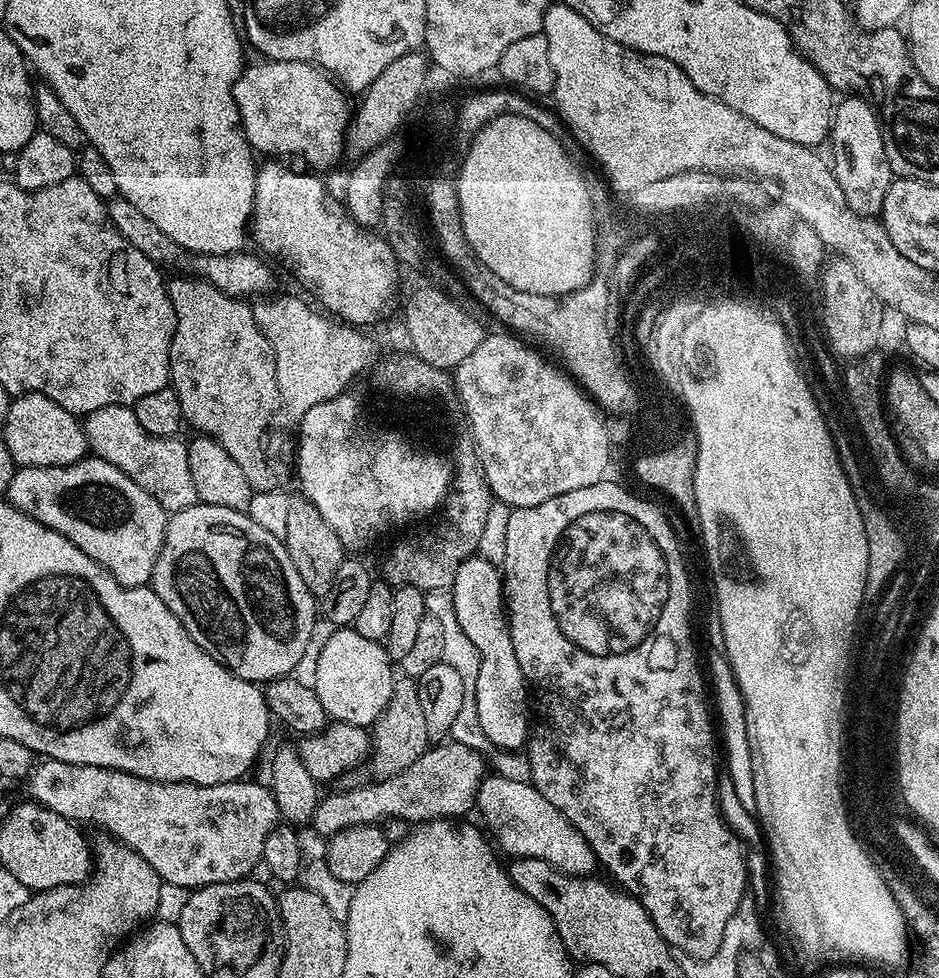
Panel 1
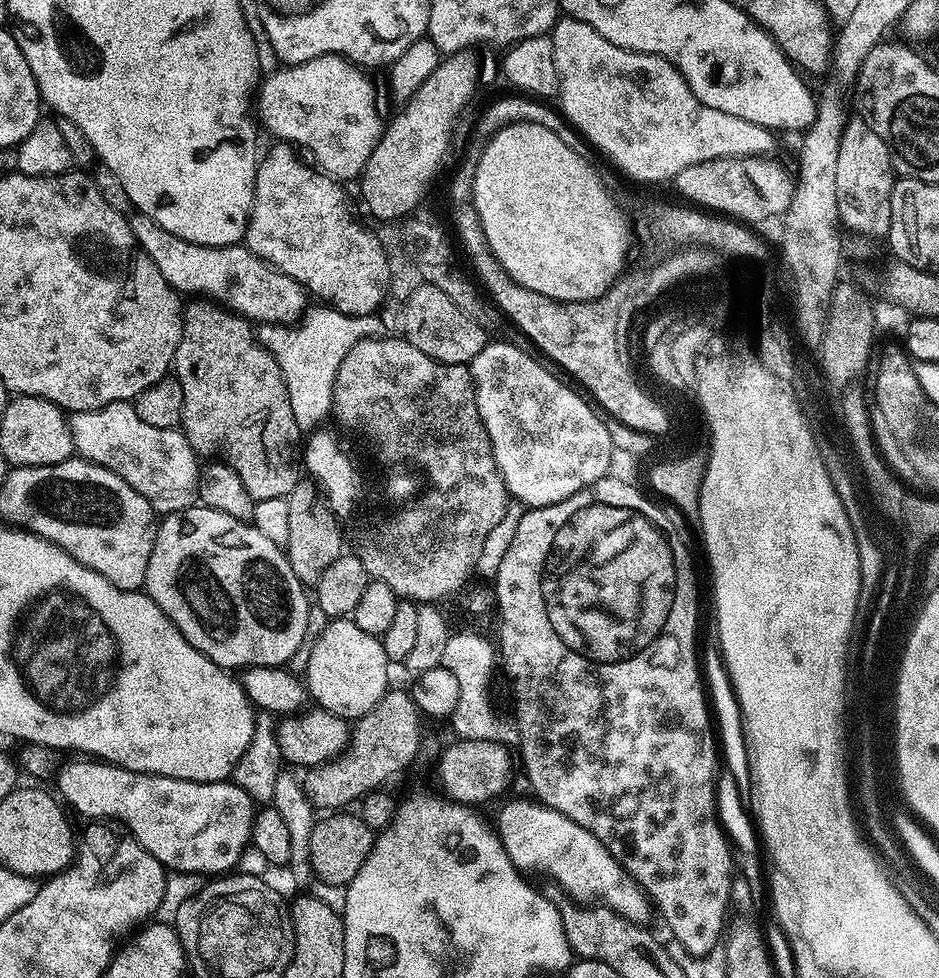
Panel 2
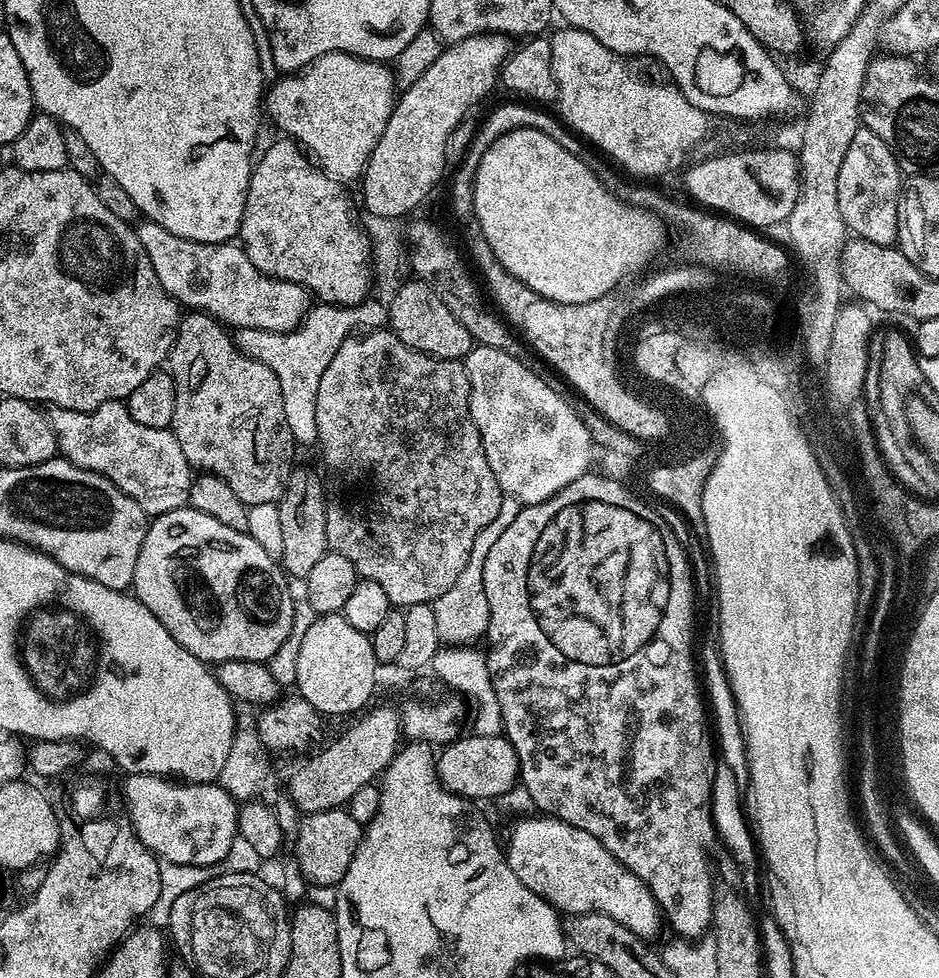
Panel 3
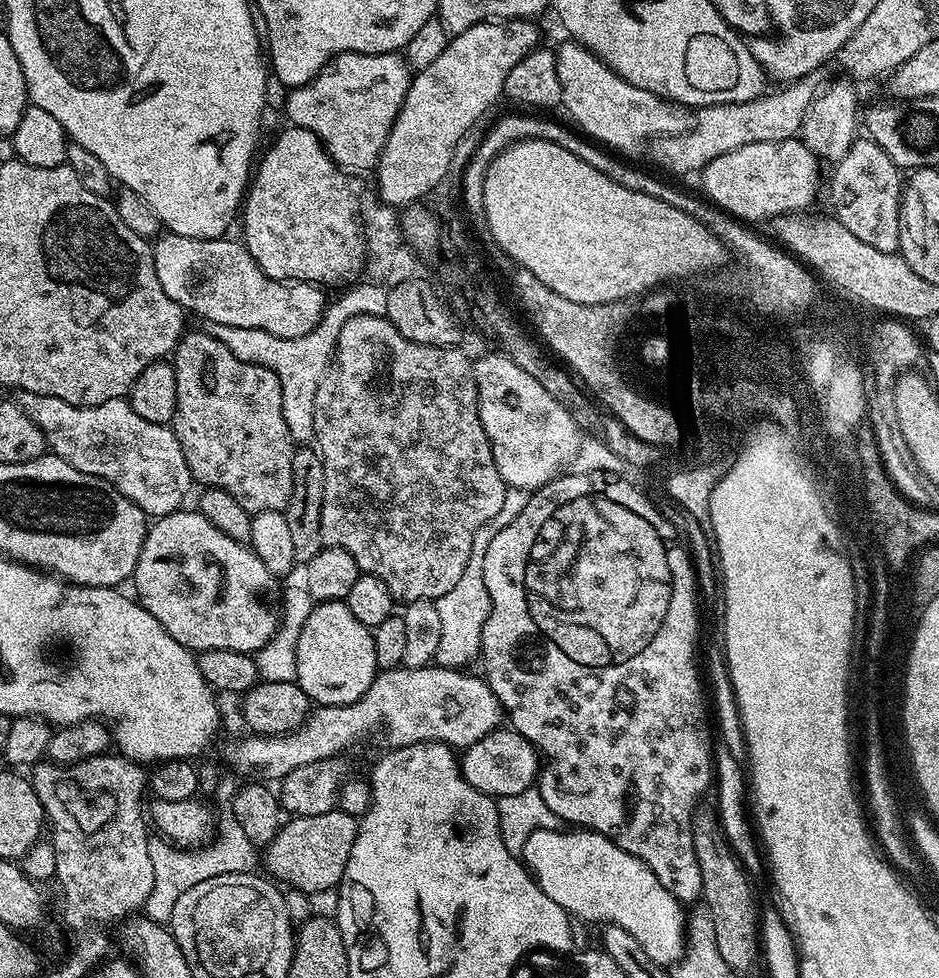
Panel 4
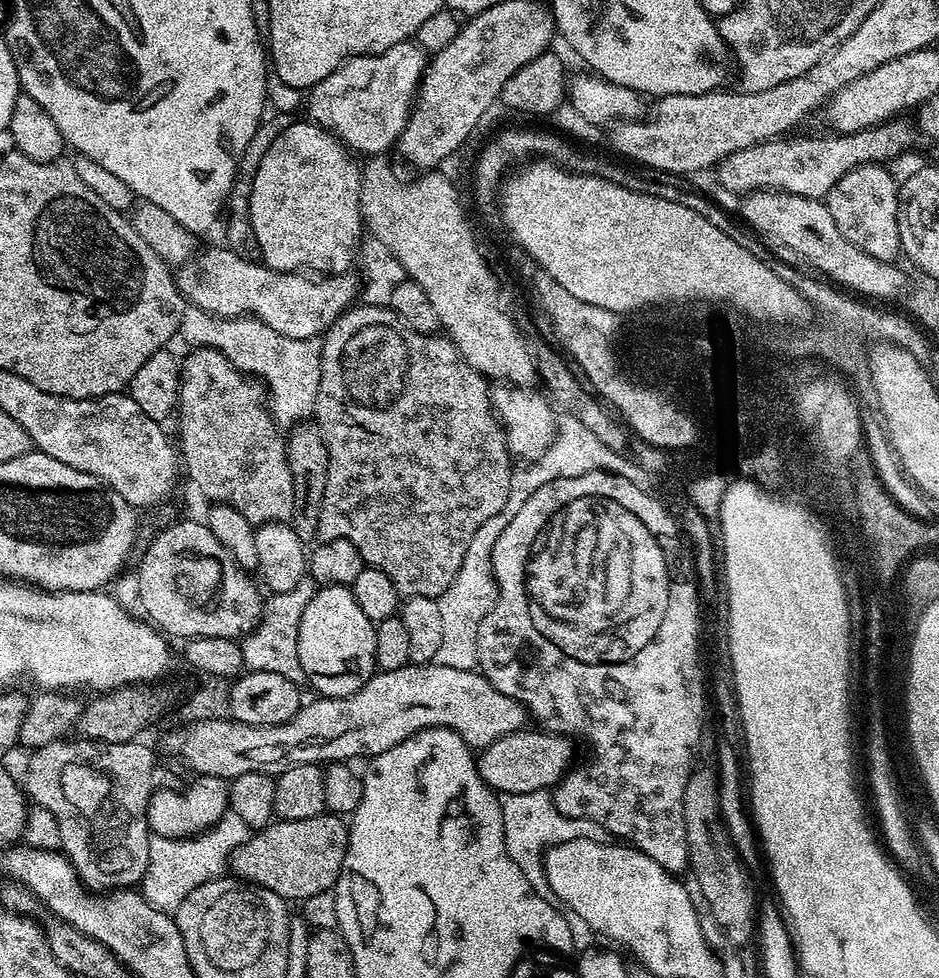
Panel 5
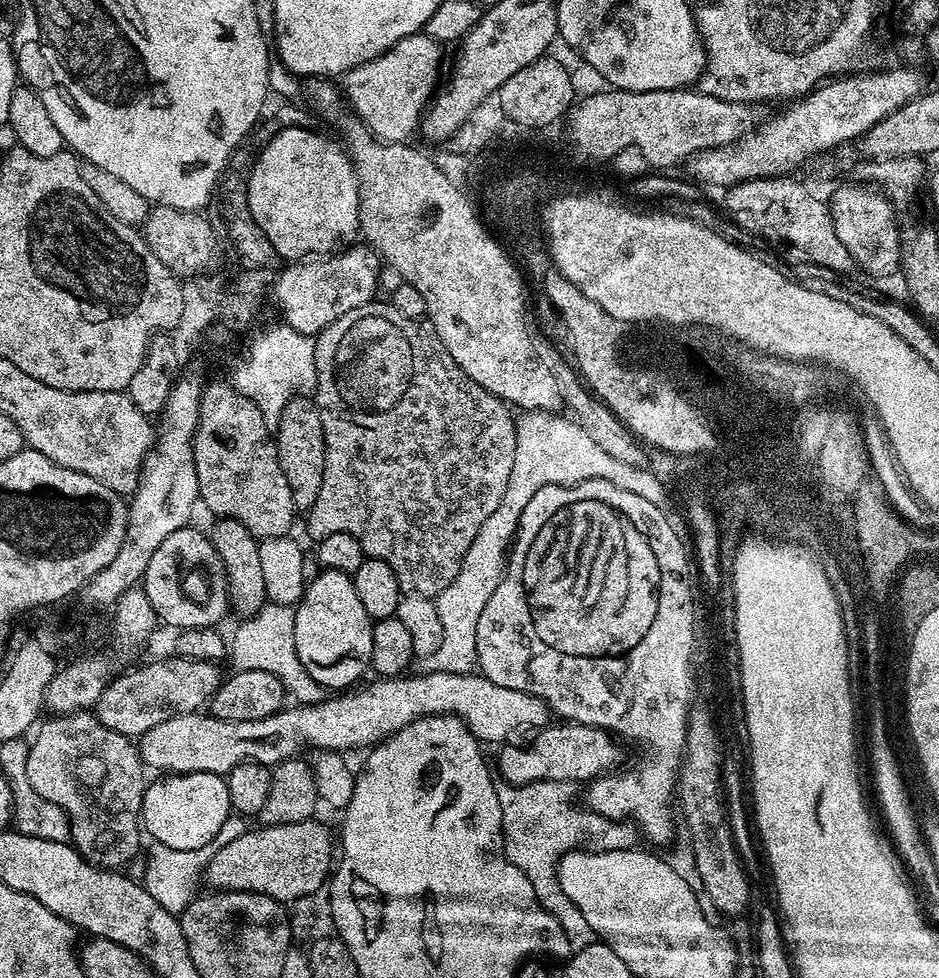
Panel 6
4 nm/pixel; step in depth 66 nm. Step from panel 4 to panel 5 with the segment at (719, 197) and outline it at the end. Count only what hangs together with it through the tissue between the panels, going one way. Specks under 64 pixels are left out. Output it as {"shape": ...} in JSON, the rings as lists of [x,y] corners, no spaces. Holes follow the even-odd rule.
{"shape":[[[904,118],[885,120],[874,128],[857,132],[831,134],[825,140],[792,140],[777,138],[738,150],[721,160],[715,169],[720,184],[728,192],[789,192],[811,200],[824,200],[838,178],[859,164],[884,164],[904,152],[912,144],[912,128]]]}

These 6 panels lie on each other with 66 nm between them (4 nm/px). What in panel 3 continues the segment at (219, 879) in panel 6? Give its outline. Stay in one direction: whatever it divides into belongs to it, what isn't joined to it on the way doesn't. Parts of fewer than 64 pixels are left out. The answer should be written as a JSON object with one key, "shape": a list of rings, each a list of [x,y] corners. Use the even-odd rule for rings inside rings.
{"shape":[[[331,808],[325,812],[314,812],[303,817],[295,833],[296,852],[294,859],[309,885],[339,885],[341,878],[350,870],[354,856],[364,838],[364,828],[344,808]]]}

